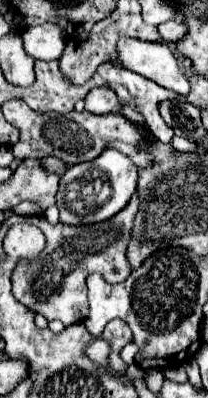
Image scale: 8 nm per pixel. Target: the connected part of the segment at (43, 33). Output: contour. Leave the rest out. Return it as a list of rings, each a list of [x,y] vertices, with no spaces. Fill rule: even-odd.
[[[43,23],[37,27],[25,29],[21,37],[23,37],[25,51],[33,59],[41,59],[41,61],[59,59],[67,43],[67,35],[61,33],[61,29],[55,23]]]

